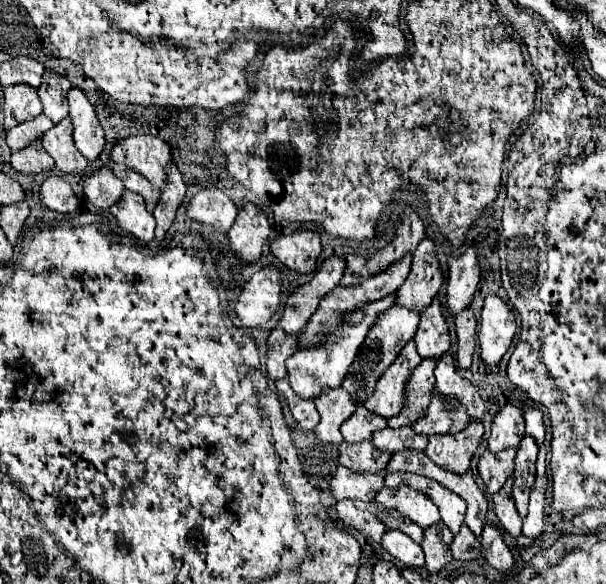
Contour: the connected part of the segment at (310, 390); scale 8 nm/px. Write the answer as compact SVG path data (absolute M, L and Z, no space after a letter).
M387 295L379 301L371 301L371 305L363 305L363 309L351 313L351 317L347 317L347 325L343 325L343 329L339 329L339 333L327 333L327 337L323 337L323 345L319 345L319 349L301 349L297 351L293 357L287 359L287 379L293 387L293 391L299 397L319 397L325 387L333 389L333 387L341 387L343 377L347 377L347 369L351 367L355 353L359 349L359 345L363 343L369 327L373 325L375 317L383 311L387 311L391 305L395 305L395 295Z

